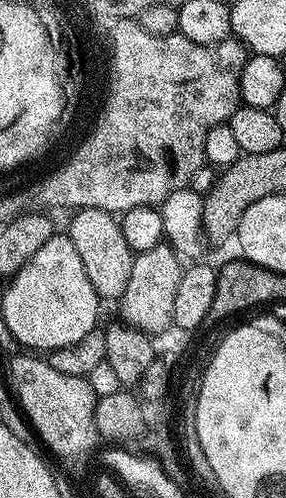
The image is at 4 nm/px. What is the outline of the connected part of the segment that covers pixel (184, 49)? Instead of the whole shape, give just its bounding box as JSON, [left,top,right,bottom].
[39,22,249,213]

